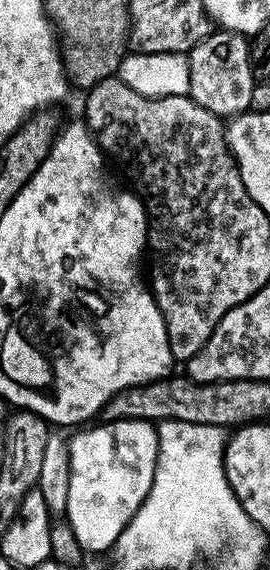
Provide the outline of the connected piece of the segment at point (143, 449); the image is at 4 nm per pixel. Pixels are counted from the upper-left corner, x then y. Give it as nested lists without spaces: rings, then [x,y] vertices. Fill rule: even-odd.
[[[152,420],[100,423],[94,428],[82,427],[68,437],[71,487],[67,489],[64,519],[68,520],[81,549],[89,554],[108,553],[125,523],[139,510],[151,490],[159,450],[157,424]]]

